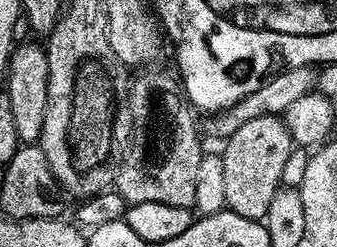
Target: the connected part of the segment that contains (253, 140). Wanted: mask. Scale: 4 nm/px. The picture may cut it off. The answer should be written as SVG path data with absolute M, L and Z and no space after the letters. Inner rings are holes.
M277 115L258 116L254 120L246 120L238 132L234 132L223 143L224 150L220 154L224 191L226 192L226 207L238 216L250 219L251 222L260 222L270 212L270 200L282 189L282 168L285 167L294 143L292 133L285 128L283 121Z

